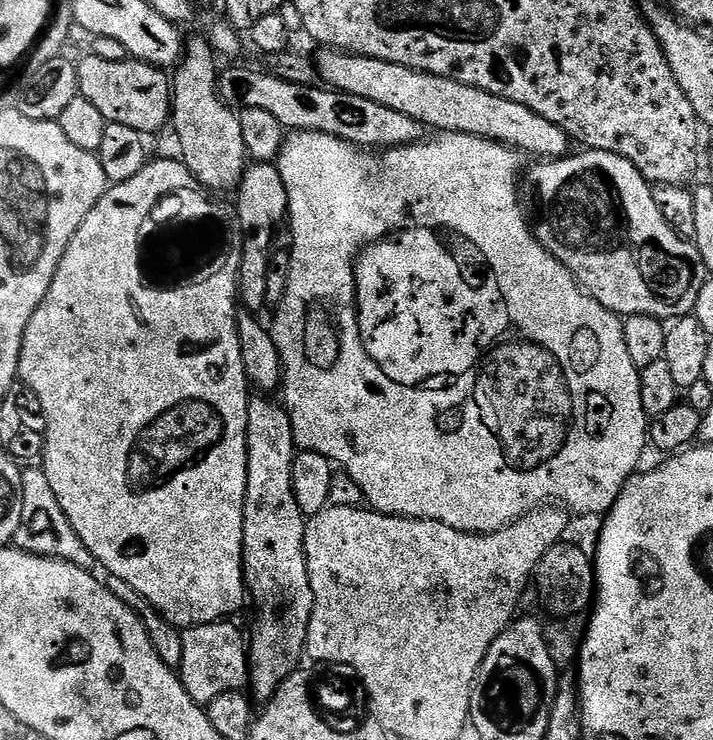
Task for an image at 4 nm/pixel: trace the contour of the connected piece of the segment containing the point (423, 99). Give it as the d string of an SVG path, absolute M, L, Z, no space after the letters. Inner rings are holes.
M320 50L314 56L317 70L320 72L321 81L327 84L327 87L334 88L337 91L346 94L354 94L358 98L370 98L370 102L379 102L380 105L386 106L386 110L398 110L398 114L406 114L406 118L414 118L414 122L424 125L425 129L441 132L461 132L462 134L470 134L471 136L480 136L483 140L495 140L497 144L507 144L509 148L519 150L521 153L529 152L532 156L540 156L536 158L563 158L569 155L570 141L566 133L558 126L554 126L554 122L546 122L546 118L542 118L542 114L534 114L534 110L530 110L526 106L522 106L518 102L510 102L510 98L498 98L498 94L490 94L486 90L478 90L474 86L466 86L462 82L454 82L454 78L442 78L438 74L430 74L429 72L419 72L413 68L406 66L398 66L394 62L386 62L370 58L369 56L356 56L352 52L337 52L335 50Z

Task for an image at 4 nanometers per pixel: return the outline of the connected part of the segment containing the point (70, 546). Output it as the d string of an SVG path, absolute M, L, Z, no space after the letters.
M43 467L24 468L20 477L22 478L22 522L16 531L15 547L30 554L65 560L77 564L82 570L95 573L98 565L94 554L86 550L82 538L74 534L74 526L70 526L66 514L62 514L62 506L58 506L58 497L55 496Z

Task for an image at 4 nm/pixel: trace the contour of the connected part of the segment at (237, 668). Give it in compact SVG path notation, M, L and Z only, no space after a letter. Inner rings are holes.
M231 619L210 622L202 626L183 629L182 662L178 675L186 694L194 702L206 706L221 694L241 691L249 683L248 644L246 636ZM244 684L244 685L243 685Z

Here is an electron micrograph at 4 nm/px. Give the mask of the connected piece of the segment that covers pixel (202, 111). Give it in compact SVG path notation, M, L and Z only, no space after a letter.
M200 38L200 40L192 40L183 45L182 48L182 59L179 64L175 65L174 73L171 77L171 117L170 124L173 128L176 127L176 140L180 143L180 152L178 152L179 159L183 160L185 166L190 170L190 174L194 174L197 185L201 189L209 190L213 188L216 192L228 192L231 193L233 190L239 189L240 180L244 177L244 169L248 167L250 163L250 157L246 148L246 143L242 138L242 126L240 125L240 117L233 109L229 108L225 104L224 100L220 96L220 81L218 79L218 67L216 68L216 60L218 61L217 53L212 51L211 44L208 43L207 39Z

